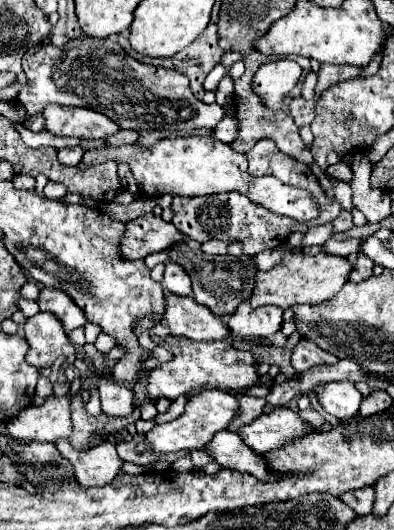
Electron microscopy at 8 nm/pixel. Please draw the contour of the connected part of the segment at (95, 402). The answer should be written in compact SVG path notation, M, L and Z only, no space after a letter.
M97 389L90 390L90 399L86 404L86 411L92 416L98 416L101 414L102 410Z

